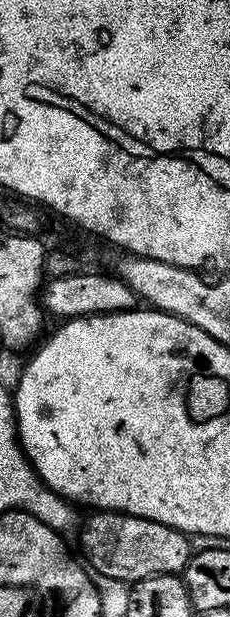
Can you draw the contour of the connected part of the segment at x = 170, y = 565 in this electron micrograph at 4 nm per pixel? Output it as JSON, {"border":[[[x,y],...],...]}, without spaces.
{"border":[[[97,511],[92,516],[81,526],[79,553],[99,574],[126,583],[136,583],[155,575],[184,574],[191,548],[190,538],[181,530],[130,513]]]}

